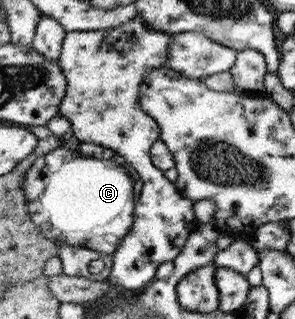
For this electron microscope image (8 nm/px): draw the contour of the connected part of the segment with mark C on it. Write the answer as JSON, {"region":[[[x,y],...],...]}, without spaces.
{"region":[[[64,146],[36,159],[26,172],[25,178],[26,197],[31,204],[34,219],[42,233],[56,243],[66,242],[66,245],[86,247],[114,255],[126,236],[130,236],[130,232],[134,230],[137,181],[117,161],[91,158],[84,155],[80,149],[71,150]]]}

